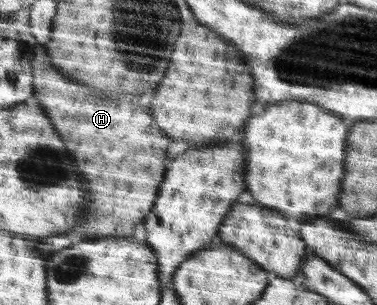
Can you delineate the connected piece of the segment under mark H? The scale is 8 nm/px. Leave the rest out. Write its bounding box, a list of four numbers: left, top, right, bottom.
[34,43,173,238]

